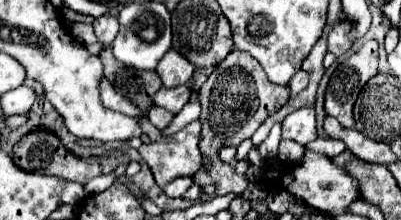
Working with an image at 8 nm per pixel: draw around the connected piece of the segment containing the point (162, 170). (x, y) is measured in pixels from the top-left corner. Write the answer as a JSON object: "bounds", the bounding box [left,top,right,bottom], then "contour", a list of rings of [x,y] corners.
{"bounds":[138,118,202,187],"contour":[[[140,118],[138,124],[142,132],[151,139],[151,143],[142,145],[138,149],[138,153],[142,155],[142,159],[152,169],[154,179],[160,187],[164,187],[166,183],[170,183],[176,177],[192,177],[200,169],[202,157],[200,157],[200,151],[198,151],[198,141],[200,141],[200,123],[198,121],[192,121],[190,125],[186,125],[182,131],[178,131],[172,137],[162,137],[160,130],[152,125],[148,118]]]}

